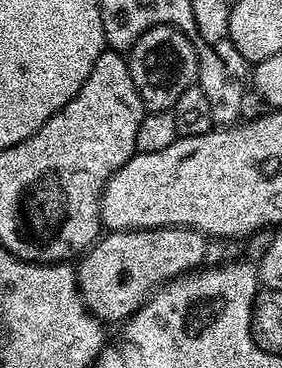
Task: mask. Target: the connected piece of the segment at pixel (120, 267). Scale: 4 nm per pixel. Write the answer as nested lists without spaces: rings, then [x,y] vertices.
[[[149,227],[104,234],[83,252],[77,263],[83,303],[104,324],[122,324],[160,285],[202,268],[206,242],[203,232],[194,227]]]

